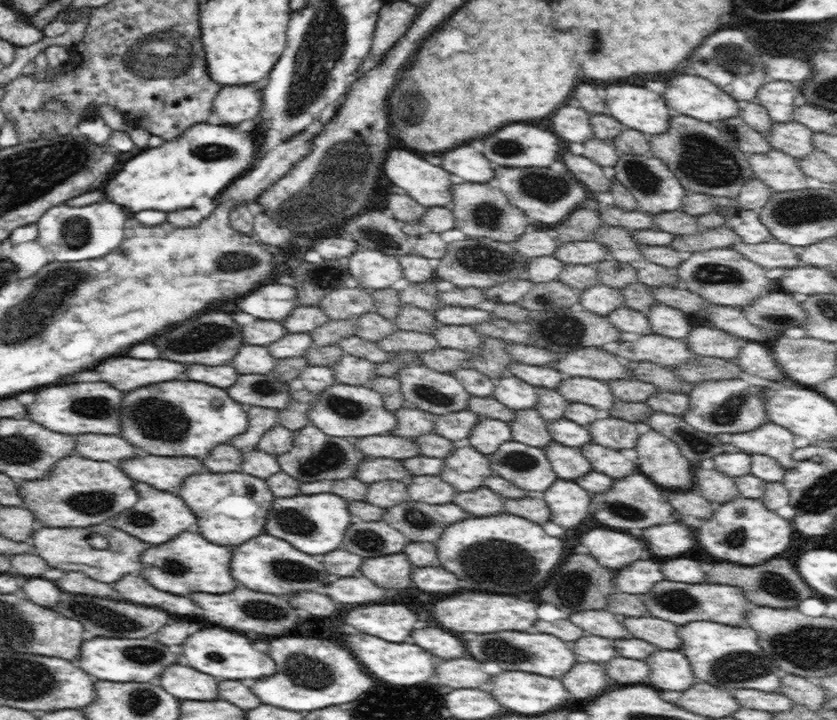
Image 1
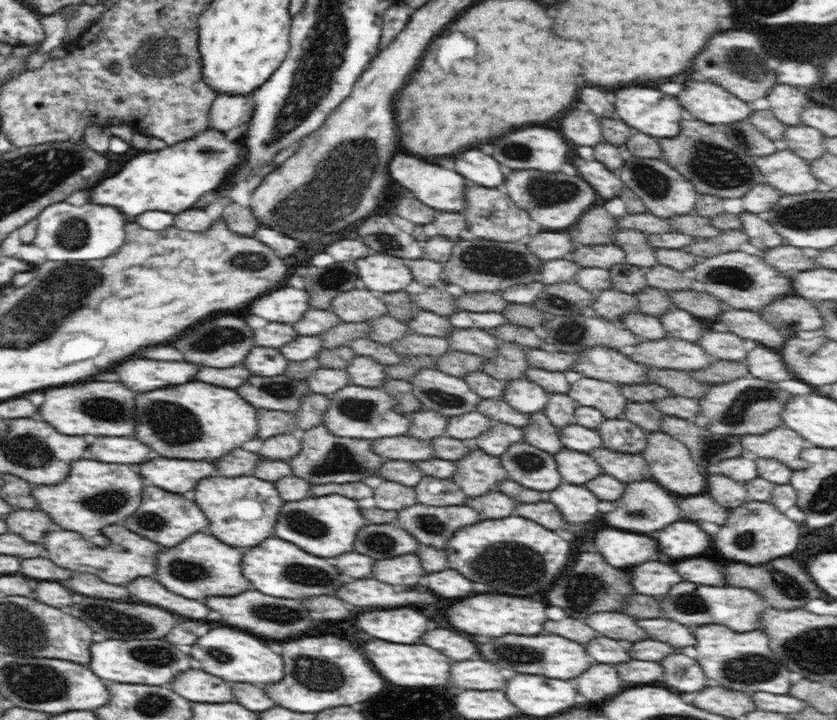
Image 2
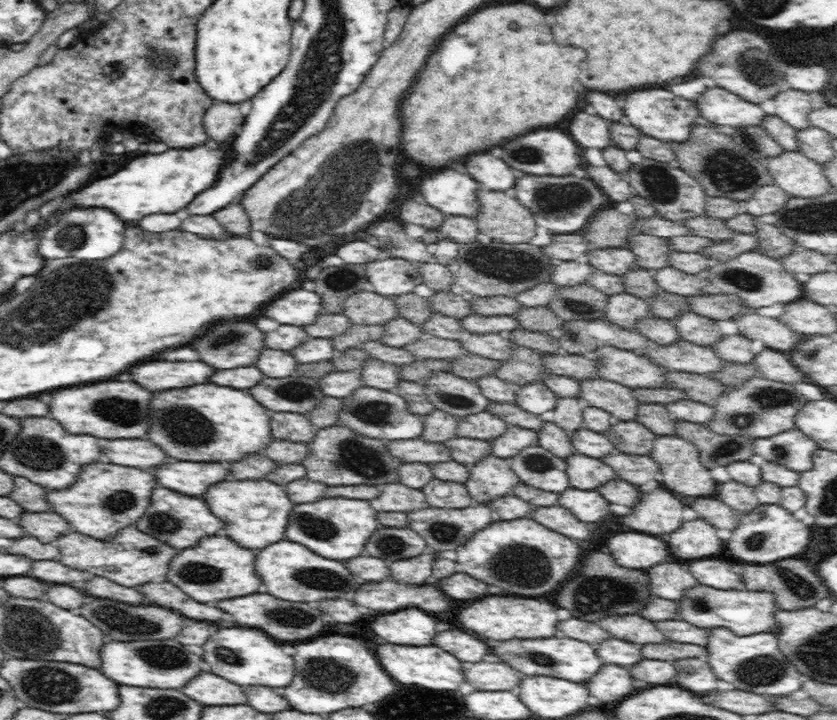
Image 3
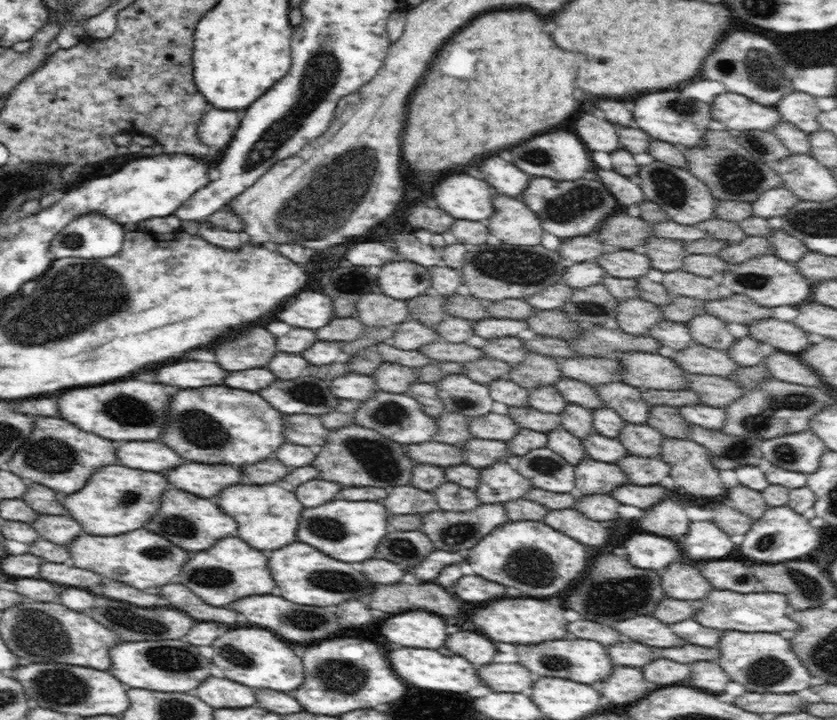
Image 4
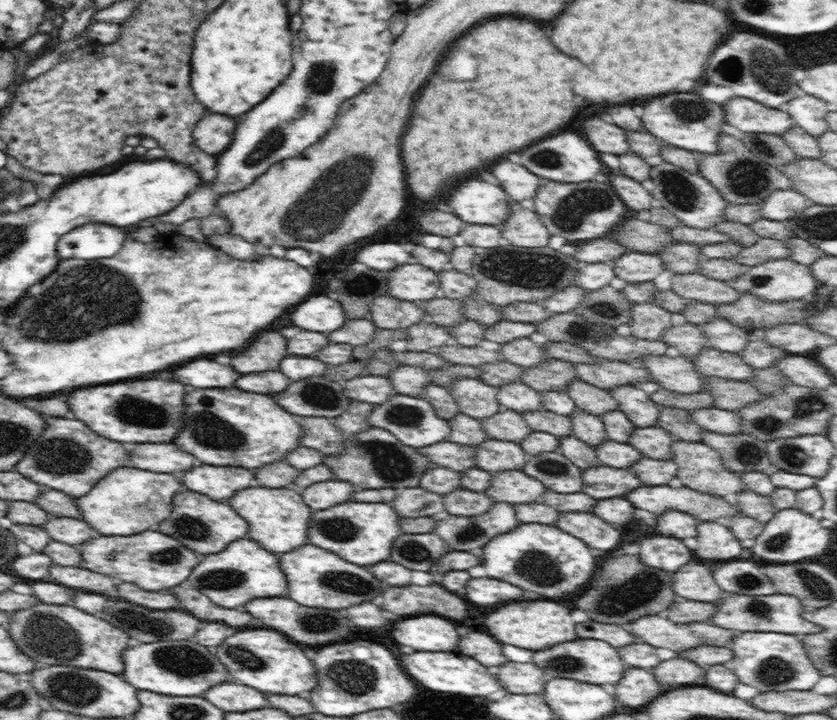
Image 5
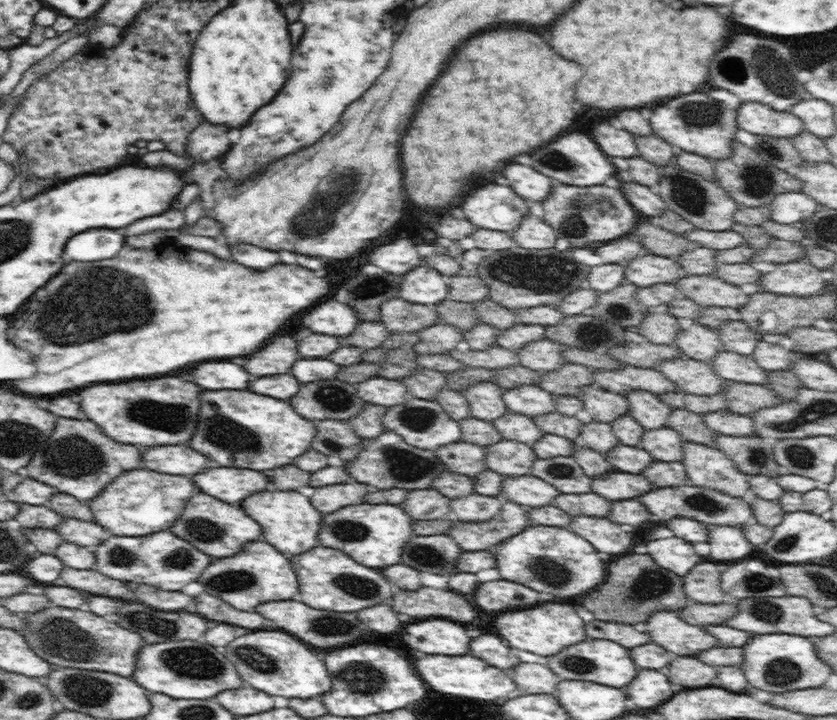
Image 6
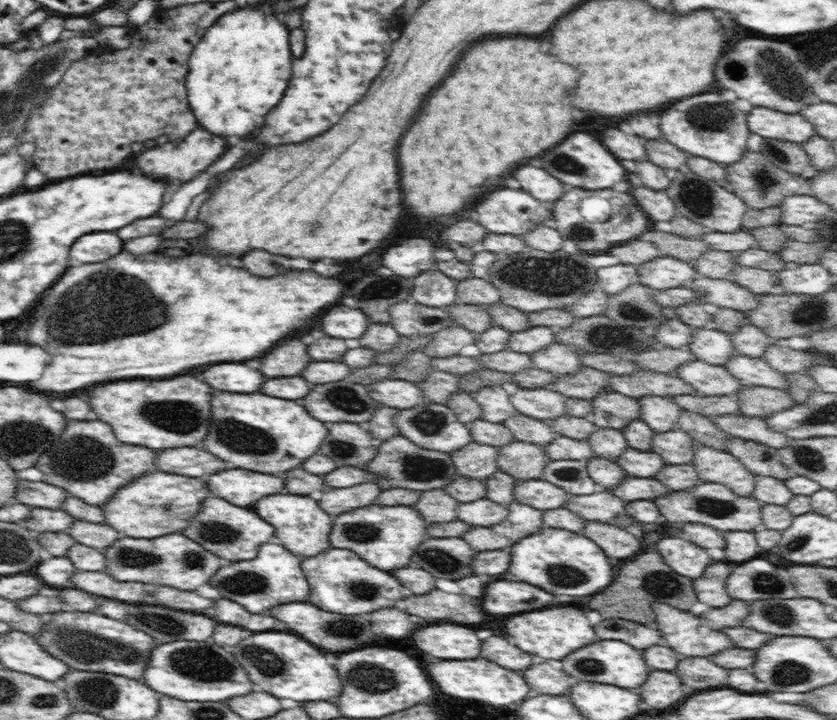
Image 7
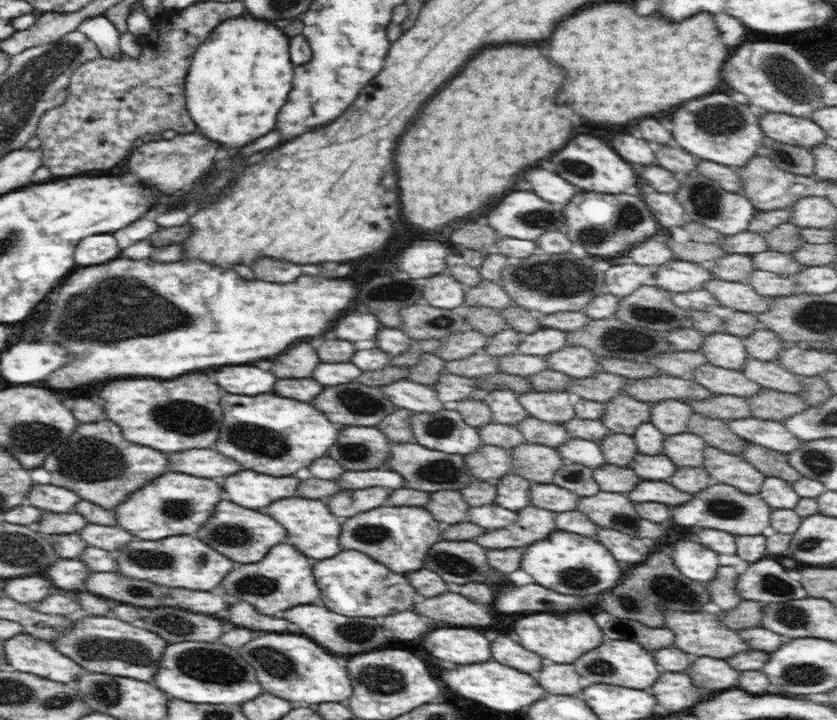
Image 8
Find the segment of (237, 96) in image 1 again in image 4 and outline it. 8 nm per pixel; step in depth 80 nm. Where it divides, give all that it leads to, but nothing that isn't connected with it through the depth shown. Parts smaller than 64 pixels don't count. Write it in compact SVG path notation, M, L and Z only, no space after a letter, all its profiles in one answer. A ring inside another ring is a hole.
M207 107L197 131L204 144L223 150L232 140L232 135L238 130L240 123L235 110Z

